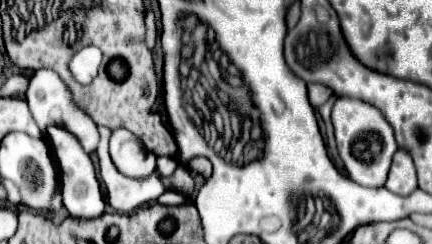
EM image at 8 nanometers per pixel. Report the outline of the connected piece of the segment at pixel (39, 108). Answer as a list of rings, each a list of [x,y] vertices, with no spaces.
[[[37,70],[29,82],[29,90],[27,90],[27,104],[29,104],[29,110],[33,114],[33,120],[37,122],[37,126],[41,128],[41,132],[45,134],[47,126],[53,126],[53,124],[63,124],[67,132],[71,132],[83,146],[83,150],[87,154],[95,152],[97,150],[97,144],[99,144],[99,130],[97,130],[97,124],[83,112],[79,110],[73,100],[71,100],[71,94],[67,90],[67,86],[63,84],[63,80],[53,72],[53,70]]]

